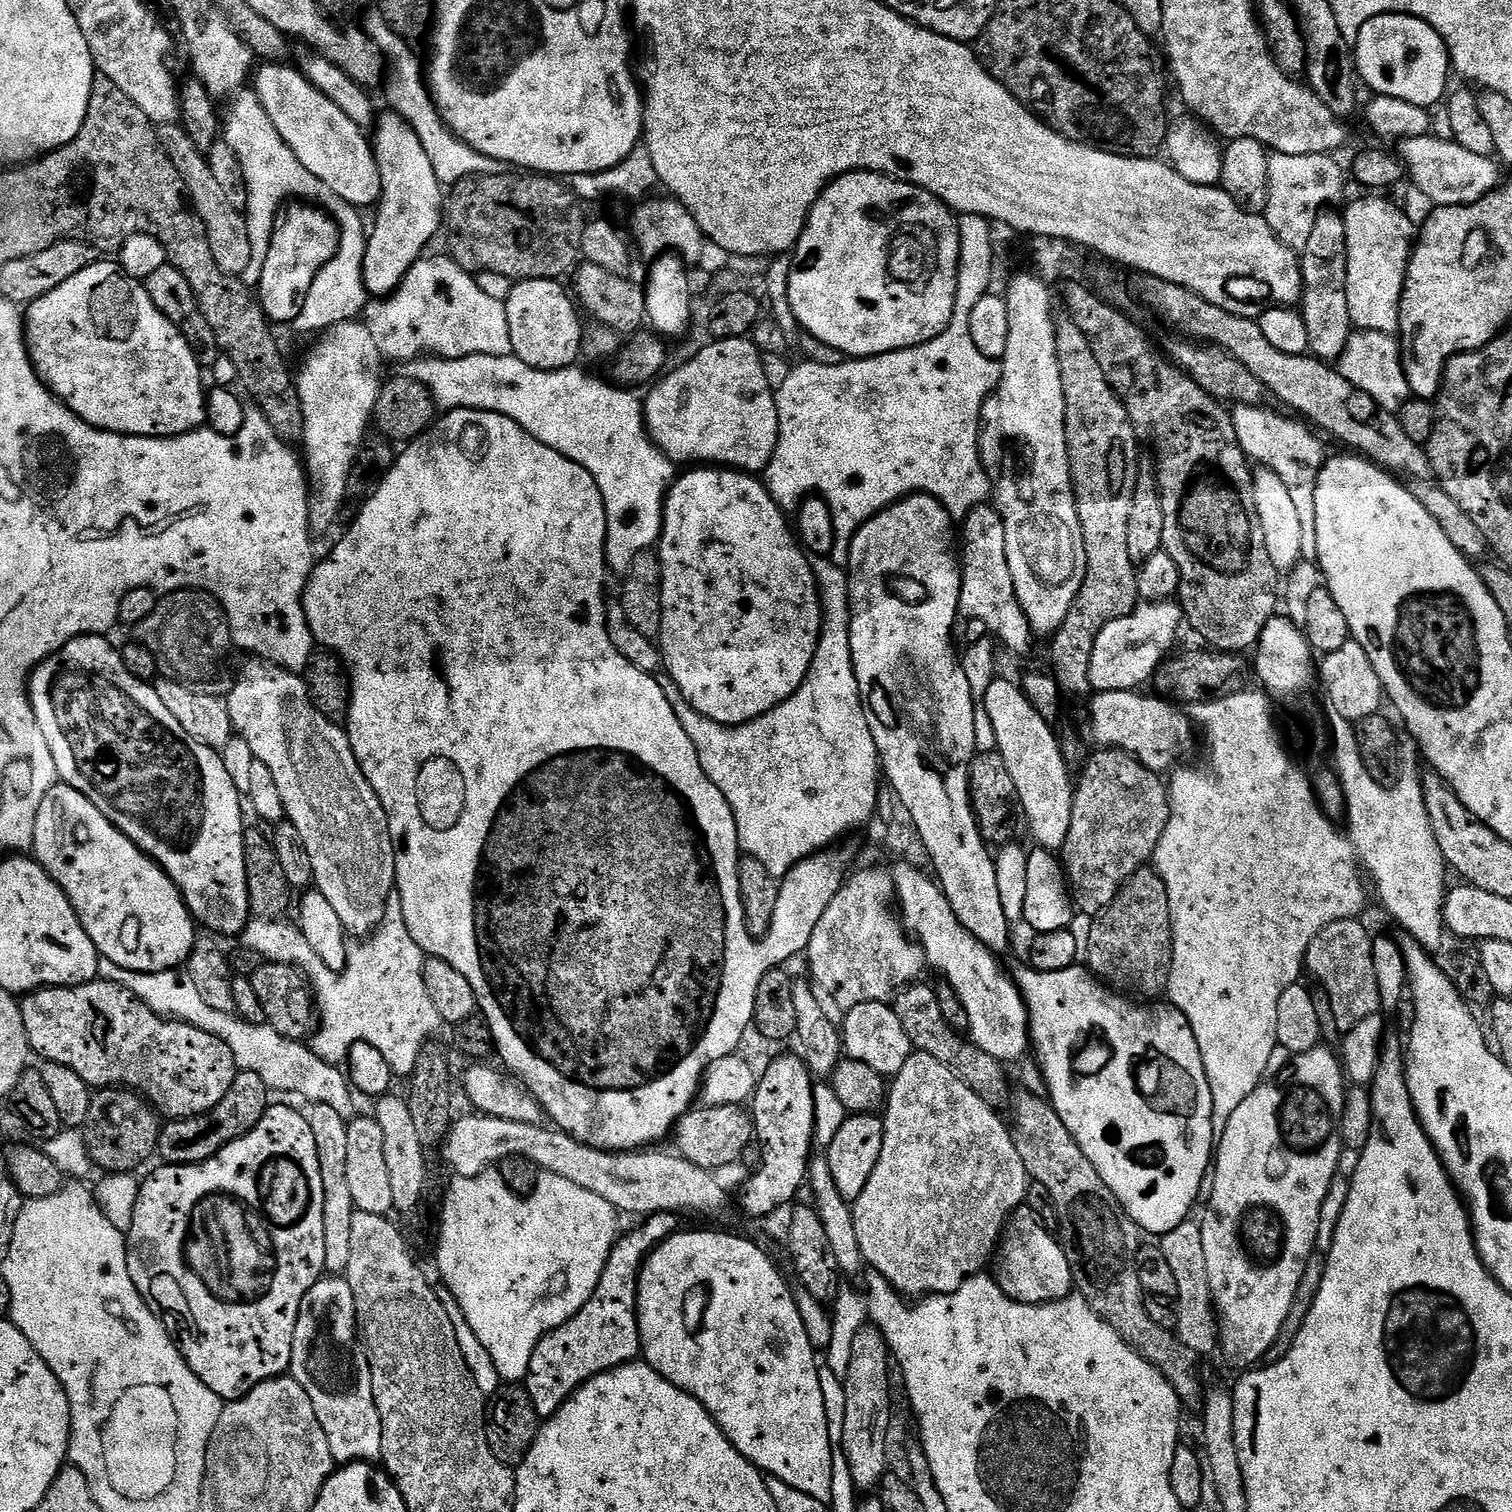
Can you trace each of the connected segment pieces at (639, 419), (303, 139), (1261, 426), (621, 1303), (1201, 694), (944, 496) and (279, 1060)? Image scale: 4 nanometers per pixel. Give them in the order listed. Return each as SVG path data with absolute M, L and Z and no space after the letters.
M479 355L459 357L457 360L421 358L405 363L402 372L430 390L437 409L473 408L479 412L502 414L529 432L535 440L550 446L550 450L558 450L558 454L586 469L594 482L598 482L598 490L606 506L608 533L604 555L611 571L613 568L619 574L626 573L636 554L651 549L659 541L660 528L664 524L664 500L674 479L674 465L649 438L648 429L644 427L644 409L637 408L632 390L620 386L610 388L602 381L587 376L580 366L547 372L526 366L526 362L514 355Z
M264 62L254 72L256 96L260 99L259 107L266 110L274 130L284 139L286 146L290 146L298 162L302 162L302 166L310 170L314 178L321 180L331 195L351 204L357 210L364 210L367 204L375 205L380 199L380 171L376 165L376 153L369 137L338 106L320 93L300 70L295 67L294 69L284 67L288 66L280 62Z
M1241 404L1231 409L1232 425L1240 443L1240 449L1249 461L1258 463L1265 469L1271 469L1274 474L1286 484L1295 509L1299 513L1304 531L1303 559L1310 562L1316 560L1318 554L1318 534L1316 533L1316 515L1314 514L1314 490L1320 469L1326 463L1324 448L1316 441L1315 431L1307 432L1301 421L1296 418L1287 420L1284 416L1275 416L1267 412L1267 407L1254 404Z
M657 1212L640 1222L633 1232L625 1236L623 1233L612 1247L610 1258L606 1258L602 1278L598 1278L598 1286L590 1302L586 1302L574 1318L540 1339L530 1358L526 1377L530 1402L534 1402L537 1416L547 1418L554 1415L557 1408L563 1406L590 1378L601 1376L611 1368L631 1364L641 1355L640 1327L636 1317L640 1268L657 1244L678 1231L676 1220L675 1212Z
M1215 650L1204 651L1208 652L1188 652L1185 656L1173 655L1165 659L1154 675L1154 685L1156 684L1157 688L1155 691L1161 697L1171 698L1173 701L1181 700L1176 702L1185 704L1184 706L1207 704L1210 700L1221 700L1233 696L1235 692L1245 691L1244 679L1248 674L1250 676L1250 664L1248 660L1244 661L1243 655Z
M957 306L952 315L952 320L946 326L946 330L938 338L934 338L925 344L919 344L913 348L903 348L897 352L887 352L881 356L866 356L863 358L848 358L838 366L818 366L811 362L800 362L788 373L786 382L775 389L774 403L778 410L778 446L774 450L774 458L770 458L767 468L762 473L763 483L768 489L777 506L782 510L799 509L802 501L815 494L827 505L833 518L833 530L836 541L833 544L830 559L840 568L848 567L848 551L852 545L854 534L872 516L877 516L883 508L889 508L897 500L913 494L933 496L940 501L953 518L967 516L972 508L985 503L990 496L990 484L988 488L988 476L984 472L968 472L968 452L976 456L980 452L980 411L984 408L984 399L990 392L999 387L1001 367L995 361L985 358L968 339L968 308Z
M101 959L96 974L101 980L121 984L123 988L133 992L156 1015L180 1020L198 1030L206 1030L206 1034L214 1034L214 1038L222 1038L222 1042L230 1046L230 1054L234 1054L237 1069L258 1074L258 1078L262 1078L264 1085L273 1093L289 1092L292 1096L313 1100L313 1105L330 1106L345 1118L357 1115L356 1104L352 1101L354 1092L350 1087L350 1081L337 1065L325 1064L307 1043L286 1038L278 1034L278 1030L269 1028L267 1023L247 1024L231 1012L206 1006L187 971L131 972L119 968L114 962Z

